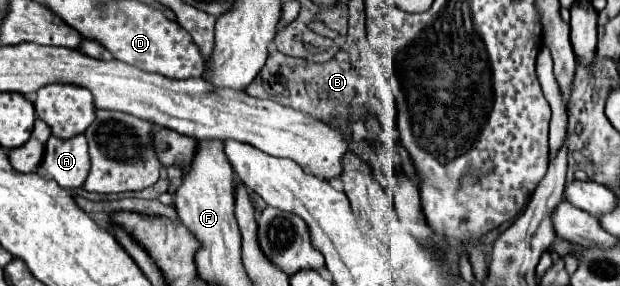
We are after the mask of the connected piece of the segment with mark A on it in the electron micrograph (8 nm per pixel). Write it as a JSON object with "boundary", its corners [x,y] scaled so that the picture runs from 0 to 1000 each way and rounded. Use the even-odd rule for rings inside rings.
{"boundary":[[[124,469],[111,490],[82,476],[73,503],[69,573],[63,580],[60,608],[76,629],[89,629],[102,657],[127,657],[144,608],[137,469]]]}

